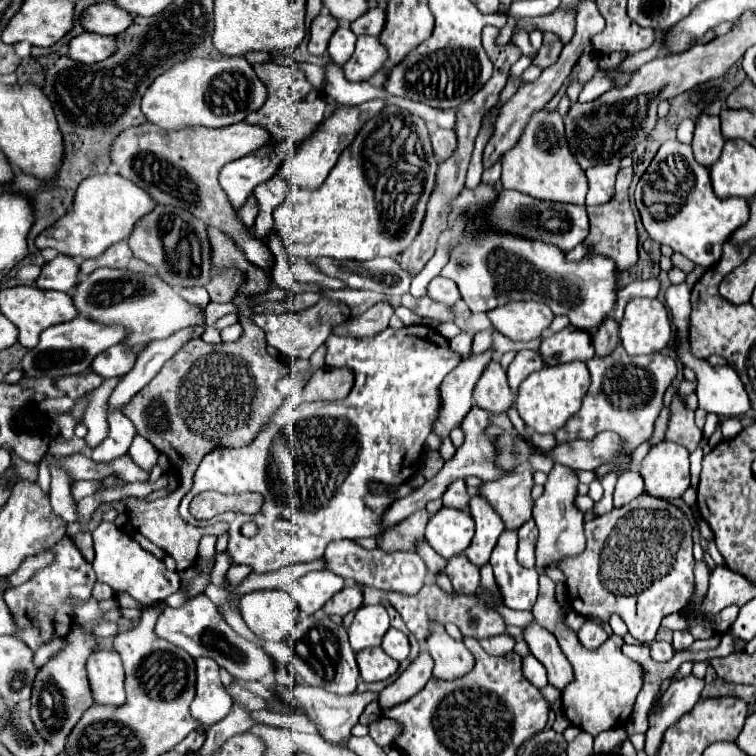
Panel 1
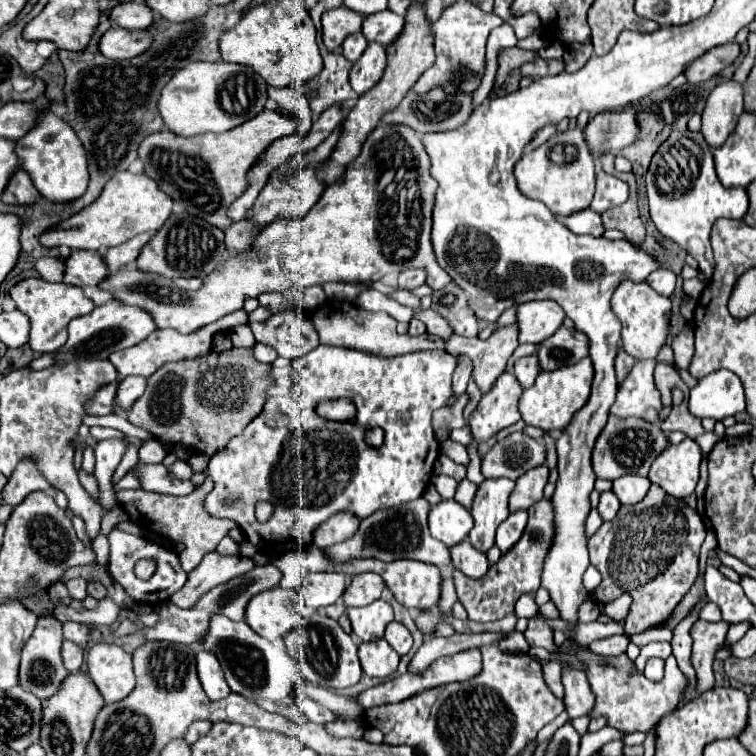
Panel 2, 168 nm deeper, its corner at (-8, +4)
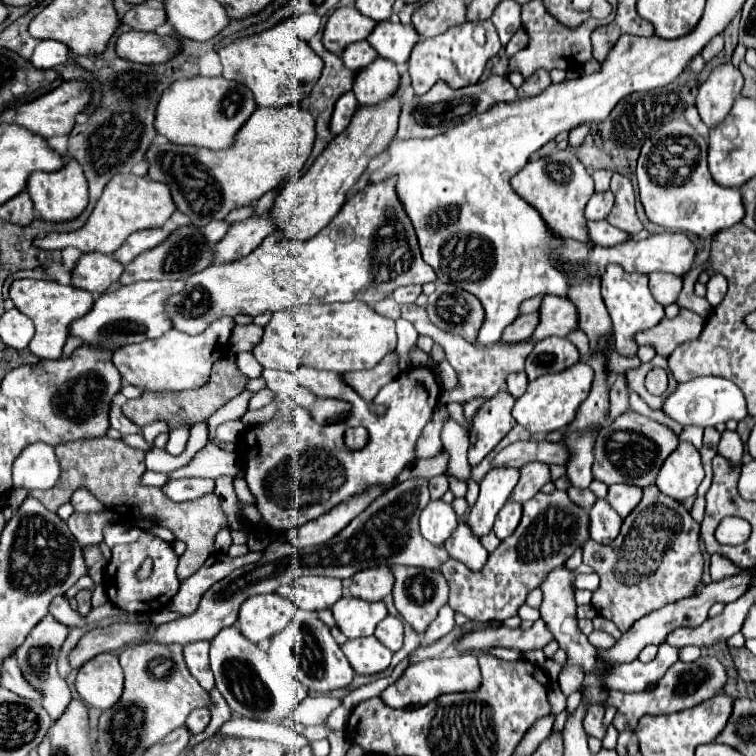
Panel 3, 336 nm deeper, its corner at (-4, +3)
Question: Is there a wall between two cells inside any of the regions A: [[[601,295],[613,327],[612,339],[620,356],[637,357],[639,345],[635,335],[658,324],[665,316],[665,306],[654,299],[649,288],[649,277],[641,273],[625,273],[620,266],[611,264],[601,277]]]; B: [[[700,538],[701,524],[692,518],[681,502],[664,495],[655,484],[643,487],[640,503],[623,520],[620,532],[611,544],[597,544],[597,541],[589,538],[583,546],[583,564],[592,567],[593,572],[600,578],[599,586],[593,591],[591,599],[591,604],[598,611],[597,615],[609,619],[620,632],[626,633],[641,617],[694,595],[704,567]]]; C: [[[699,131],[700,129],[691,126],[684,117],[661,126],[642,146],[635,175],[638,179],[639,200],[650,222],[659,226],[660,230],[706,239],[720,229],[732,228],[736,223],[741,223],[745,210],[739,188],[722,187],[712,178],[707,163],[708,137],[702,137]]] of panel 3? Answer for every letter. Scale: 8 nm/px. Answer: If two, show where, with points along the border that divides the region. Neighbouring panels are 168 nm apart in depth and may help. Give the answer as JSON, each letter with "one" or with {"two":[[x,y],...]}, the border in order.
{"A":"one","B":"one","C":"one"}

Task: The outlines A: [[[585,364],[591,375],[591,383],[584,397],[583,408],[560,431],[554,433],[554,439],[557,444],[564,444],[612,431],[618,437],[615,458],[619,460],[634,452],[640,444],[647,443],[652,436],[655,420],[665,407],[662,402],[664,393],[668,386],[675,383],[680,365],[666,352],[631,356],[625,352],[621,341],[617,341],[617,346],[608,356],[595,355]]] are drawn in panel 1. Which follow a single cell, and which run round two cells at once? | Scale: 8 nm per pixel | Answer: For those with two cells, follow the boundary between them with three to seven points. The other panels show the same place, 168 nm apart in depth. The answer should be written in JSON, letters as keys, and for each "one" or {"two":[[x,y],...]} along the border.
{"A":"one"}

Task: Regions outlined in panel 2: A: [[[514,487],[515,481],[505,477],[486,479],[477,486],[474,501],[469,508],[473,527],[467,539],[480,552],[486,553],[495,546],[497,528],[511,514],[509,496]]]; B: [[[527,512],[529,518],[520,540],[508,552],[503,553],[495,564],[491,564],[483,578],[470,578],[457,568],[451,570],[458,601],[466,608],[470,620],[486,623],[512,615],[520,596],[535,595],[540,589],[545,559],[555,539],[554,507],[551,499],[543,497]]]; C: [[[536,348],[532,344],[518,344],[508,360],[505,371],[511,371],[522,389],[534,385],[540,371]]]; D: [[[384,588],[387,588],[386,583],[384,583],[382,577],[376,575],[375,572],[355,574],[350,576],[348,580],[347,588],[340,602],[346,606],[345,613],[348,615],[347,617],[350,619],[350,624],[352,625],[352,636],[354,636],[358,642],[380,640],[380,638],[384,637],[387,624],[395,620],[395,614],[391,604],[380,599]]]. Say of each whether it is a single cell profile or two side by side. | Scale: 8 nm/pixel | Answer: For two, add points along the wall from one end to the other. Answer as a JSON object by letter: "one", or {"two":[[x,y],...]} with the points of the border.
{"A":"one","B":"one","C":{"two":[[534,355],[530,354],[520,357],[513,364],[512,371]]},"D":{"two":[[379,599],[363,606],[346,607]]}}

